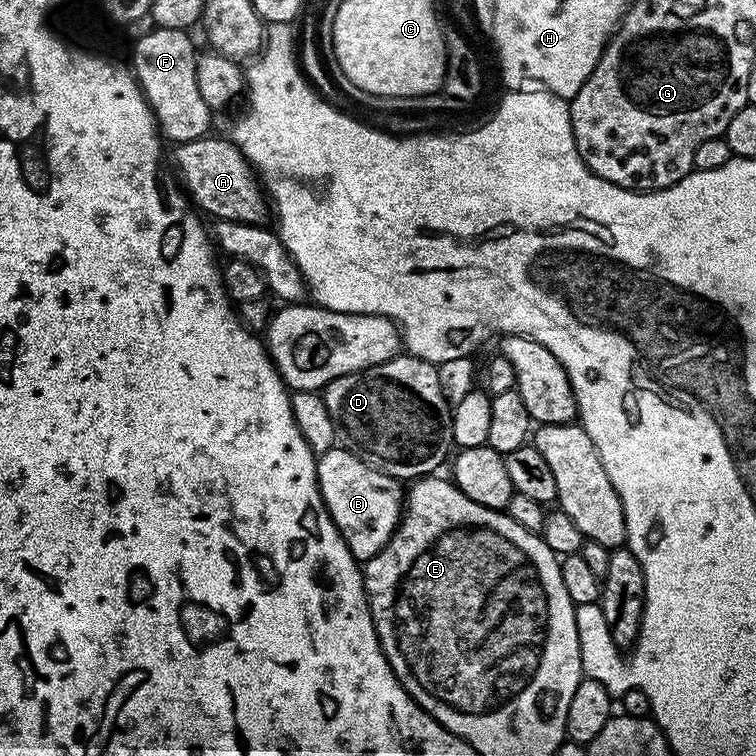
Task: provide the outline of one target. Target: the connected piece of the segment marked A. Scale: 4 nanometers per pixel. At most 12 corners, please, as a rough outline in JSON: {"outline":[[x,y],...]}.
{"outline":[[231,139],[176,144],[205,217],[263,225],[270,200]]}

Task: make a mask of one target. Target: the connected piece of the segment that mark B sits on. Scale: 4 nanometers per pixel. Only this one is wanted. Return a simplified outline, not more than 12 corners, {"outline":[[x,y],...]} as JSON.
{"outline":[[339,446],[318,457],[326,510],[353,560],[390,542],[401,481]]}

